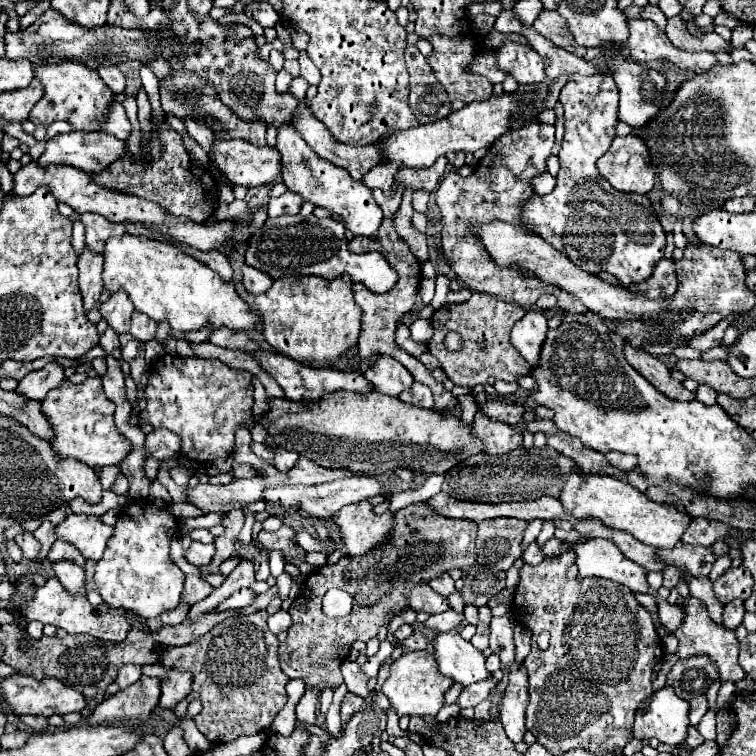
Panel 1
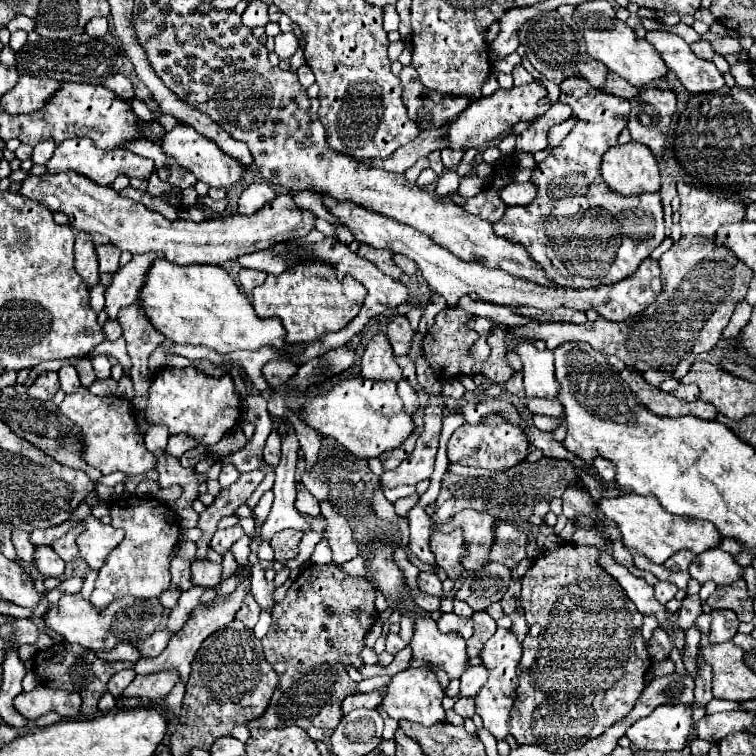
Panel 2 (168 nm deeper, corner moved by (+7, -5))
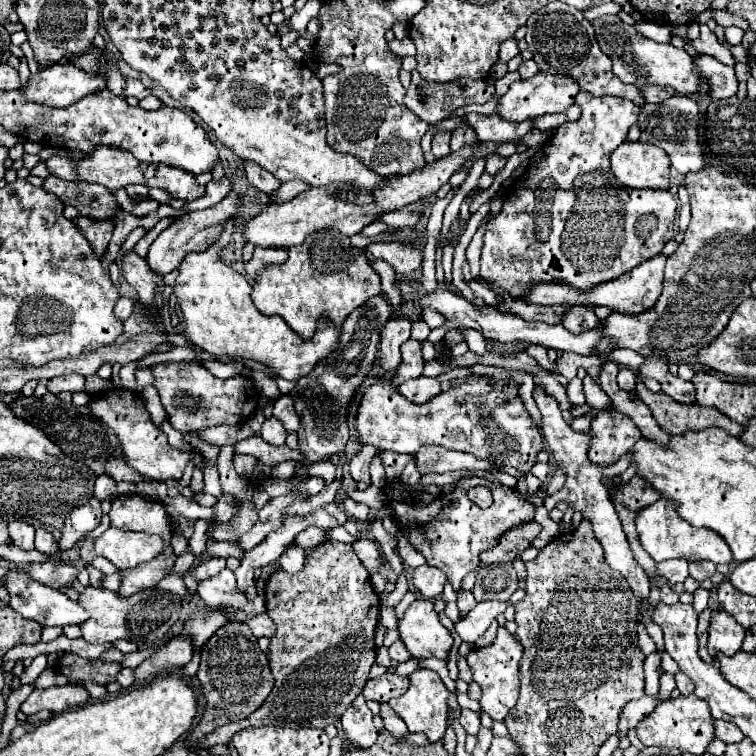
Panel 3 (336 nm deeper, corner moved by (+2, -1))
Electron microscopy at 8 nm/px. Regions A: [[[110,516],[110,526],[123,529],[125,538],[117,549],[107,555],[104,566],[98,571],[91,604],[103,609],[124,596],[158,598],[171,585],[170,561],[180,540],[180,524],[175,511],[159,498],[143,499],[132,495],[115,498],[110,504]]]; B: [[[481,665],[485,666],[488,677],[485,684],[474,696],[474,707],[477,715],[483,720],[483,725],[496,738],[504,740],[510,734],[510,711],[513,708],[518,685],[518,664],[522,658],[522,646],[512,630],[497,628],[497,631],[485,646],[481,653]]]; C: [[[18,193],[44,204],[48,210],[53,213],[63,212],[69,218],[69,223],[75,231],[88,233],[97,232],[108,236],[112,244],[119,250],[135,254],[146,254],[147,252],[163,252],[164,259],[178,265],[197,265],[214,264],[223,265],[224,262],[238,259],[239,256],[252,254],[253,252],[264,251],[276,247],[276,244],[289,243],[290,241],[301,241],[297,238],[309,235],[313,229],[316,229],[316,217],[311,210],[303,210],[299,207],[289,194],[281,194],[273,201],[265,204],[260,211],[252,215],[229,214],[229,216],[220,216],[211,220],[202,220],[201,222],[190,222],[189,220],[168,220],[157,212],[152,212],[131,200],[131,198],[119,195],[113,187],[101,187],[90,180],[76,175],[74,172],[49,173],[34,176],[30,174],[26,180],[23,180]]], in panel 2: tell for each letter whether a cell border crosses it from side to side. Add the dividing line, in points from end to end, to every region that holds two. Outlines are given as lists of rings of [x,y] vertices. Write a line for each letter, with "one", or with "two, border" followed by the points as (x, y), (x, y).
A: one
B: one
C: one

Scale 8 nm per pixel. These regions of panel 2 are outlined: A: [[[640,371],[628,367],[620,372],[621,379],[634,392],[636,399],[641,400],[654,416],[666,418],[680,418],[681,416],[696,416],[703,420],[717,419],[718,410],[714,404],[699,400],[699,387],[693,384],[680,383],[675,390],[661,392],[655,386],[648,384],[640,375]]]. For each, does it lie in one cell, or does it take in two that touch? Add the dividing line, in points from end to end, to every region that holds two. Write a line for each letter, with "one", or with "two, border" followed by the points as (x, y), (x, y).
A: two, border (669, 393), (684, 401), (698, 400)

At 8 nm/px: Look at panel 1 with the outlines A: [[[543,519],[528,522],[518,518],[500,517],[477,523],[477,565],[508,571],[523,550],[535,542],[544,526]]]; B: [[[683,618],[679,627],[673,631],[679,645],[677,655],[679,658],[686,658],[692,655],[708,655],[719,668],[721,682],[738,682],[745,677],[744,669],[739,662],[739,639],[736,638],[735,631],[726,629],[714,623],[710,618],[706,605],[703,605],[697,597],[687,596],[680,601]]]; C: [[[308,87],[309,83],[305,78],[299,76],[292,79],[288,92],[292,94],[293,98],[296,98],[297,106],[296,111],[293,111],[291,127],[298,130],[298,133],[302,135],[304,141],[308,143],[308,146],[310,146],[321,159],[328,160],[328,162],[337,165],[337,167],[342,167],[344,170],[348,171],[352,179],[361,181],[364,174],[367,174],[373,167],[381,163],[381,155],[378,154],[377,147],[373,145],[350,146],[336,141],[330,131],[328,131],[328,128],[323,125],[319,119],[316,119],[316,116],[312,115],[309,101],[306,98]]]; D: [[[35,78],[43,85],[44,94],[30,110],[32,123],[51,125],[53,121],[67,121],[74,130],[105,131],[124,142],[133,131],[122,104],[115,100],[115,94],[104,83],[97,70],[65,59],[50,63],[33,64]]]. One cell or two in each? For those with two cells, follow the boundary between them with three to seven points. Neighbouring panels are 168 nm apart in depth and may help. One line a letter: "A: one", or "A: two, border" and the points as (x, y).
A: two, border (528, 522), (523, 530), (522, 542), (520, 544), (522, 550)
B: one
C: one
D: two, border (115, 100), (108, 105), (104, 112), (104, 119), (99, 124), (101, 129)

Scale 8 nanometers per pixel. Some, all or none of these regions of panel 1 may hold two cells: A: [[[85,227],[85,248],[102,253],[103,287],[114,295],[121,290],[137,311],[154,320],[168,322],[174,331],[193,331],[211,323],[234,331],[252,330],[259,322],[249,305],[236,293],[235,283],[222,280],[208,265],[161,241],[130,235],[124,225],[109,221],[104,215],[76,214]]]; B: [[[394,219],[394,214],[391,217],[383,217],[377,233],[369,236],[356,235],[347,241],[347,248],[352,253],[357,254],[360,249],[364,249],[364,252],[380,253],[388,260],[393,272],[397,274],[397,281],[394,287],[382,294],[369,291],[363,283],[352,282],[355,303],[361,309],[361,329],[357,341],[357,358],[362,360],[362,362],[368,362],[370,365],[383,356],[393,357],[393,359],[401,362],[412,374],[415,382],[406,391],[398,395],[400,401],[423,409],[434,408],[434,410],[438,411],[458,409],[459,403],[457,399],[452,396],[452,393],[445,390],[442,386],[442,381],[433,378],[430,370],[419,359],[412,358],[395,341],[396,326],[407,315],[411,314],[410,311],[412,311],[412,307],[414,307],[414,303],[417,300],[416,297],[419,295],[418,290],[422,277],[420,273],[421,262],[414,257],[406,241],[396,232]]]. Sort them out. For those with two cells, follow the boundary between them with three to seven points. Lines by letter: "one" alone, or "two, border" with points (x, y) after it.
A: two, border (125, 233), (106, 238), (103, 241), (102, 252)
B: two, border (415, 382), (421, 382), (430, 389), (434, 402), (433, 407)

